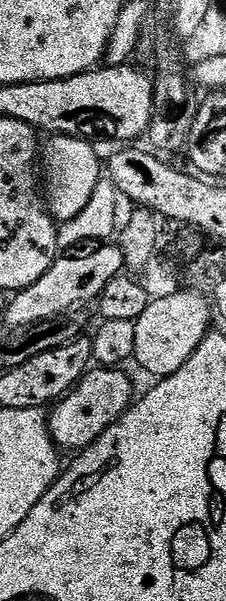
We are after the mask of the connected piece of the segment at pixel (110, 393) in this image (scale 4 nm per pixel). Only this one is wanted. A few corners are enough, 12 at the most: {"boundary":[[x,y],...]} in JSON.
{"boundary":[[119,367],[92,368],[55,402],[60,450],[88,449],[131,408]]}

